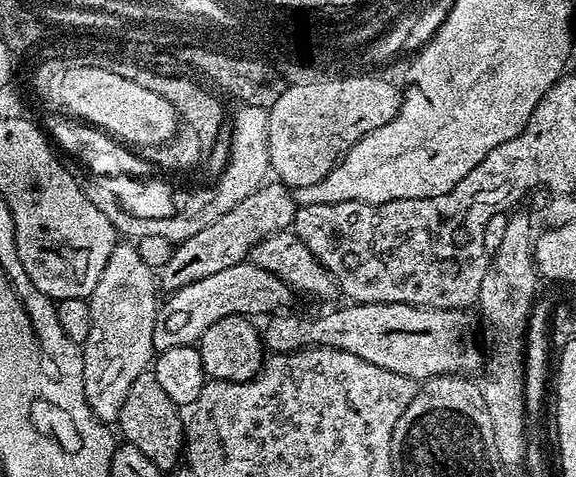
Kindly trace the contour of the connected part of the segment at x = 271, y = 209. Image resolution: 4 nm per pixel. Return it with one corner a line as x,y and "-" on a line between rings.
280,183
262,185
254,193
247,195
247,199
243,199
243,203
239,203
235,207
231,207
231,211
215,217
210,226
196,232
195,235
180,242
174,248
171,259
167,259
167,263
159,271
160,288
165,291
182,289
187,287
187,283
195,283
199,279
207,279
207,275
215,275
215,271
227,271
227,267
242,264
248,258
252,247
264,237
281,230
288,230
292,226
293,216
296,215
297,208
298,204
289,186

